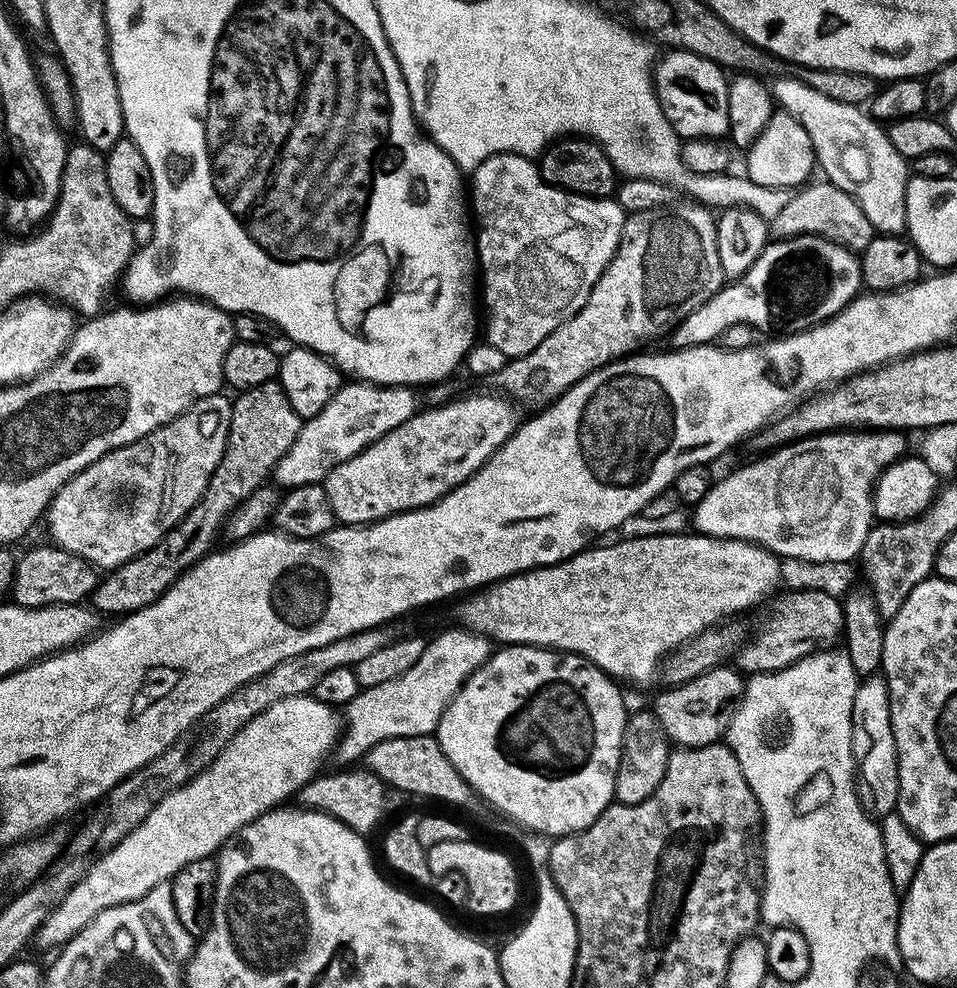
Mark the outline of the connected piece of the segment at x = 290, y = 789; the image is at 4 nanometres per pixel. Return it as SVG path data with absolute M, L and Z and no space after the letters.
M291 696L282 698L282 702L274 702L262 714L250 718L234 738L220 751L218 758L212 760L208 768L203 768L192 780L187 780L181 788L175 788L166 794L146 814L146 818L122 842L113 848L101 851L99 855L85 867L78 882L61 900L58 901L52 913L44 919L44 924L34 935L34 944L40 948L59 949L75 938L90 921L102 910L113 908L119 904L129 904L154 890L154 886L166 884L173 876L182 870L182 866L190 866L190 862L198 862L215 857L220 849L242 831L254 818L272 808L281 807L285 802L297 795L306 782L321 771L320 763L336 747L336 741L342 731L342 716L337 709L329 704L318 702L316 697Z

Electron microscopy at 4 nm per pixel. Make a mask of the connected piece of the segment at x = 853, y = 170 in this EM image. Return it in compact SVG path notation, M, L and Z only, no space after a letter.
M792 76L773 83L771 90L775 103L801 123L810 136L815 163L820 172L824 171L823 179L850 194L862 206L862 214L870 218L870 226L877 233L886 236L903 233L907 226L906 188L910 164L894 150L885 125L869 116L863 107L855 108L844 100L835 100L814 85Z

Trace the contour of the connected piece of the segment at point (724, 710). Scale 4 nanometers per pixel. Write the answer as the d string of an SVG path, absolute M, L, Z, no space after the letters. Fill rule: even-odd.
M721 666L698 674L698 678L685 684L665 687L665 692L656 700L654 711L669 741L681 748L701 748L723 741L744 697L745 683L745 677L735 667Z

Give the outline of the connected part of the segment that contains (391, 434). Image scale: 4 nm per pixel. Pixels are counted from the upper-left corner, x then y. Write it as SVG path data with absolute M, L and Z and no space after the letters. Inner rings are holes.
M491 395L464 396L461 400L428 408L425 412L424 409L417 411L416 415L402 422L402 426L390 430L362 449L354 458L337 466L327 480L323 481L337 521L344 526L374 524L398 512L425 508L427 504L442 499L451 488L457 488L462 481L469 480L516 433L518 427L517 405L503 395Z

